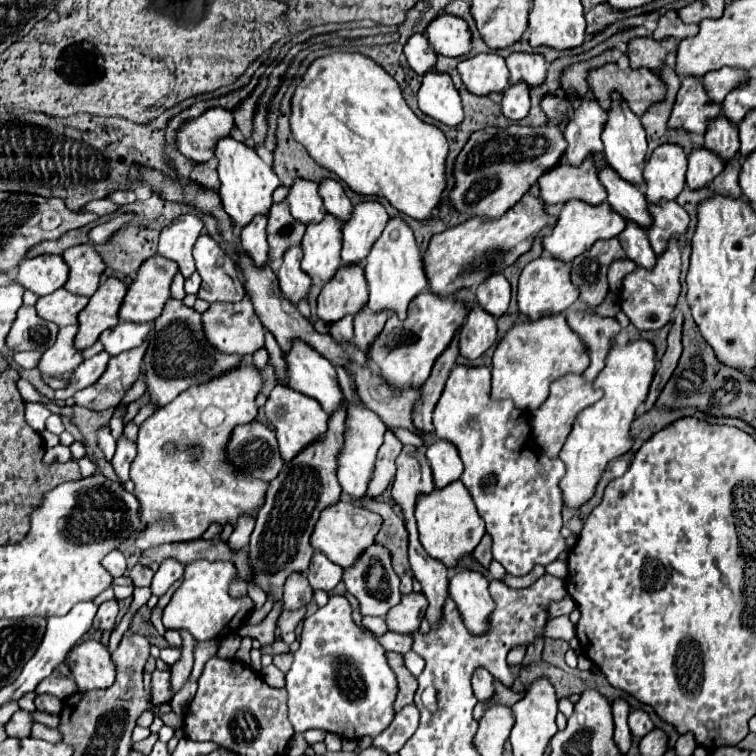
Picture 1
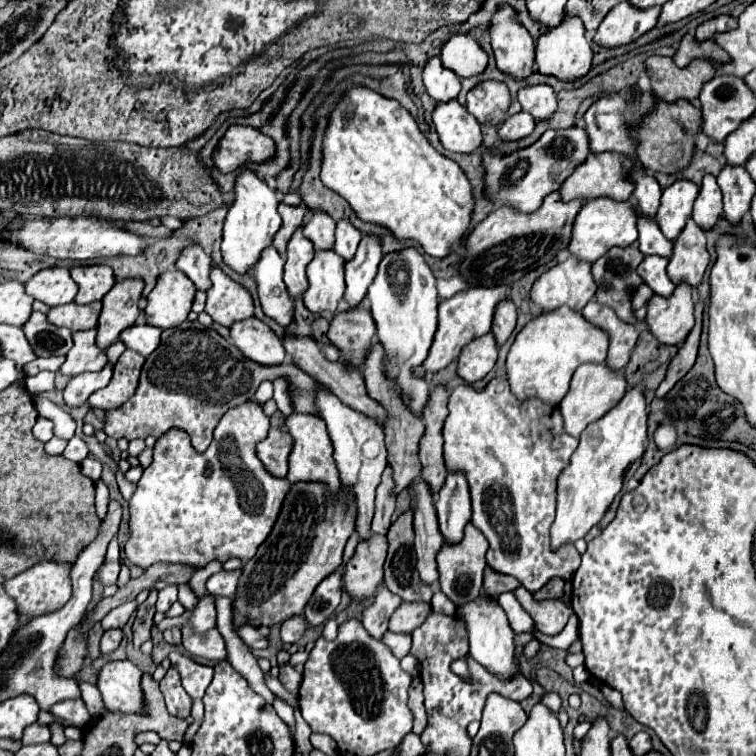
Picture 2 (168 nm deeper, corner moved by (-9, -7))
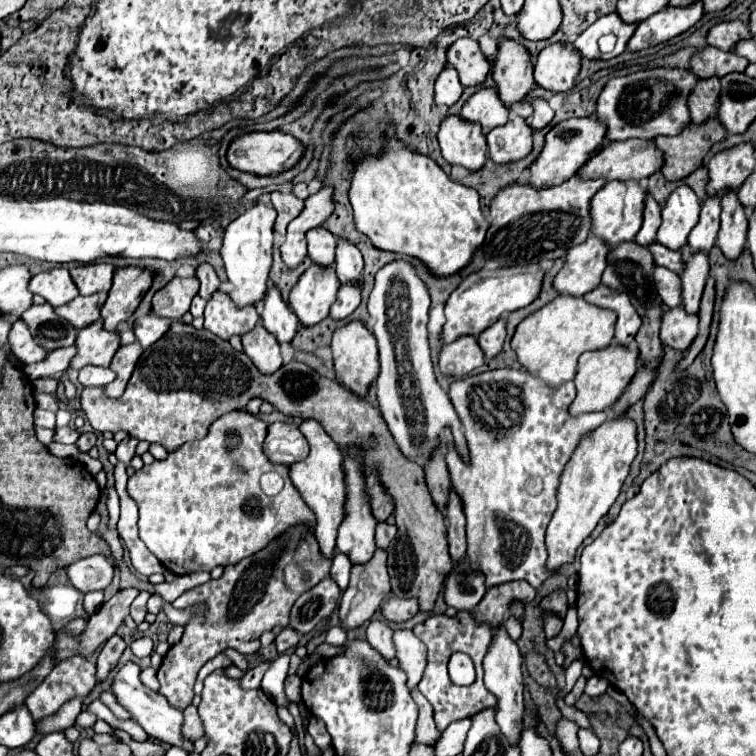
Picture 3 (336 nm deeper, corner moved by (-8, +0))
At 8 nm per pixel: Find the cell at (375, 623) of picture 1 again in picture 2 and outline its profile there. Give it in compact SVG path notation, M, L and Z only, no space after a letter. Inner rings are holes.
M386 631L386 633L382 635L382 641L392 649L392 653L394 653L396 657L404 657L404 655L408 655L408 651L410 651L410 635L406 635L406 633Z

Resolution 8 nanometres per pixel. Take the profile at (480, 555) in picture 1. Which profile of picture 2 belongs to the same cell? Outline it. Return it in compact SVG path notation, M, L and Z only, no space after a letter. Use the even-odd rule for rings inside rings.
M486 567L484 571L484 591L490 597L500 595L502 591L514 591L520 583L510 577L510 575L498 575L498 571L494 571L492 567Z

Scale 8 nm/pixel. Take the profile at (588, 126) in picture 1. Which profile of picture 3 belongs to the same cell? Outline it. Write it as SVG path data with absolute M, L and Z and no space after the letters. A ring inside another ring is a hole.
M645 68L623 78L611 78L597 102L597 118L607 122L607 140L643 138L653 140L657 136L677 136L691 124L687 98L693 92L697 76L679 68Z

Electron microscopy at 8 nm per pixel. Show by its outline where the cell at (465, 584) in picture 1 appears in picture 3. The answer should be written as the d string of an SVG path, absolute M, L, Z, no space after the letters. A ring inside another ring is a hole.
M497 628L497 632L493 632L493 638L491 638L489 652L487 652L485 660L483 660L483 668L485 668L485 686L497 698L495 720L497 720L501 732L505 734L505 738L509 740L509 744L517 744L521 740L523 730L525 730L525 726L523 726L525 702L523 702L521 662L523 660L521 660L517 644L509 638L509 634L507 634L505 628Z

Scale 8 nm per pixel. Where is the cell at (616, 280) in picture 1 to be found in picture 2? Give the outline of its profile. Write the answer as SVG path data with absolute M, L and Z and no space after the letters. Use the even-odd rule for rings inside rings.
M642 283L640 287L634 289L634 295L632 295L632 307L634 307L634 309L642 309L644 303L646 303L650 297L652 297L652 289L650 289L646 283Z

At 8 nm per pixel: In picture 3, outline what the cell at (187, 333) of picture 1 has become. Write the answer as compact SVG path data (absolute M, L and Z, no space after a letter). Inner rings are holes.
M173 322L169 332L153 344L153 348L147 348L135 370L133 376L125 388L125 392L119 398L107 398L103 388L85 388L81 392L81 408L87 414L89 424L93 426L95 432L117 432L125 430L129 436L145 442L157 442L161 444L167 452L175 452L181 444L199 440L207 434L207 428L211 426L213 420L219 416L233 412L233 410L243 410L251 398L261 398L273 404L281 414L293 416L293 418L315 418L325 432L337 442L339 450L347 448L357 448L363 452L363 468L365 472L375 468L379 474L379 482L383 484L385 490L389 490L393 504L395 504L395 524L397 524L397 536L393 538L393 544L387 548L387 566L391 574L391 586L395 596L403 598L417 598L419 600L419 612L431 612L435 606L435 600L439 592L443 590L443 582L447 578L447 572L453 568L449 550L447 550L447 524L441 512L435 508L427 484L425 484L425 474L419 468L419 464L409 462L397 446L393 444L393 438L387 430L387 424L381 418L379 408L371 406L367 400L355 396L335 380L327 380L319 376L315 370L309 366L293 360L285 366L281 366L275 374L263 376L255 364L249 360L247 354L237 354L227 340L221 340L213 336L209 330L195 330L189 324L183 322Z

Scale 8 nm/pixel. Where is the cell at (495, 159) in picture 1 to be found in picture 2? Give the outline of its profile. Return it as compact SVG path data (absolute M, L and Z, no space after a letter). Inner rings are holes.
M570 127L560 131L546 131L534 145L518 149L514 153L502 155L494 153L492 149L486 149L482 153L484 161L484 197L490 199L494 205L514 207L522 213L534 213L542 199L558 191L558 187L564 183L566 177L572 175L572 171L586 161L588 157L588 137L582 127Z

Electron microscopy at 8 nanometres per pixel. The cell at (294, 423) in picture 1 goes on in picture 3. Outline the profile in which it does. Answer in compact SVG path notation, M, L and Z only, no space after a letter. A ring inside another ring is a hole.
M305 420L299 428L303 436L307 438L311 452L303 462L291 464L291 480L303 500L309 504L309 508L317 516L317 528L315 528L315 538L319 542L319 550L325 558L335 556L335 538L337 538L337 528L345 518L345 502L347 502L347 492L345 492L345 472L343 472L343 454L337 450L337 444L331 440L331 436L321 428L319 422L315 420Z

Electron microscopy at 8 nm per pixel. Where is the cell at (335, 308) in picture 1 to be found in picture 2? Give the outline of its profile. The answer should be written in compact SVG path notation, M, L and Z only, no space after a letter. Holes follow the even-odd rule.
M360 305L338 313L328 329L330 343L342 353L340 359L346 359L346 363L354 367L362 367L374 335L374 317L370 315L370 309L362 309Z

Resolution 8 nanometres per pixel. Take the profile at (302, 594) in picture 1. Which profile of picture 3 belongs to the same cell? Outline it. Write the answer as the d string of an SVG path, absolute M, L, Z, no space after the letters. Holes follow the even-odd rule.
M283 628L281 634L275 638L275 646L277 646L279 654L287 652L289 648L293 648L297 642L299 642L299 634L293 632L293 628Z

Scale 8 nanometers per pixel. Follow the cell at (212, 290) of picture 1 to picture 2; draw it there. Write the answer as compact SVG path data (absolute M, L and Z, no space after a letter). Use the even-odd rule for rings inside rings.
M212 265L210 271L212 287L206 299L206 313L220 325L230 327L238 319L246 319L254 315L252 297L234 279L230 279L218 265Z

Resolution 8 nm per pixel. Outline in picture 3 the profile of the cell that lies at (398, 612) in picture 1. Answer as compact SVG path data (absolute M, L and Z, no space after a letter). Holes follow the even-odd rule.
M391 598L381 606L381 614L389 622L407 622L411 620L419 610L417 598Z

